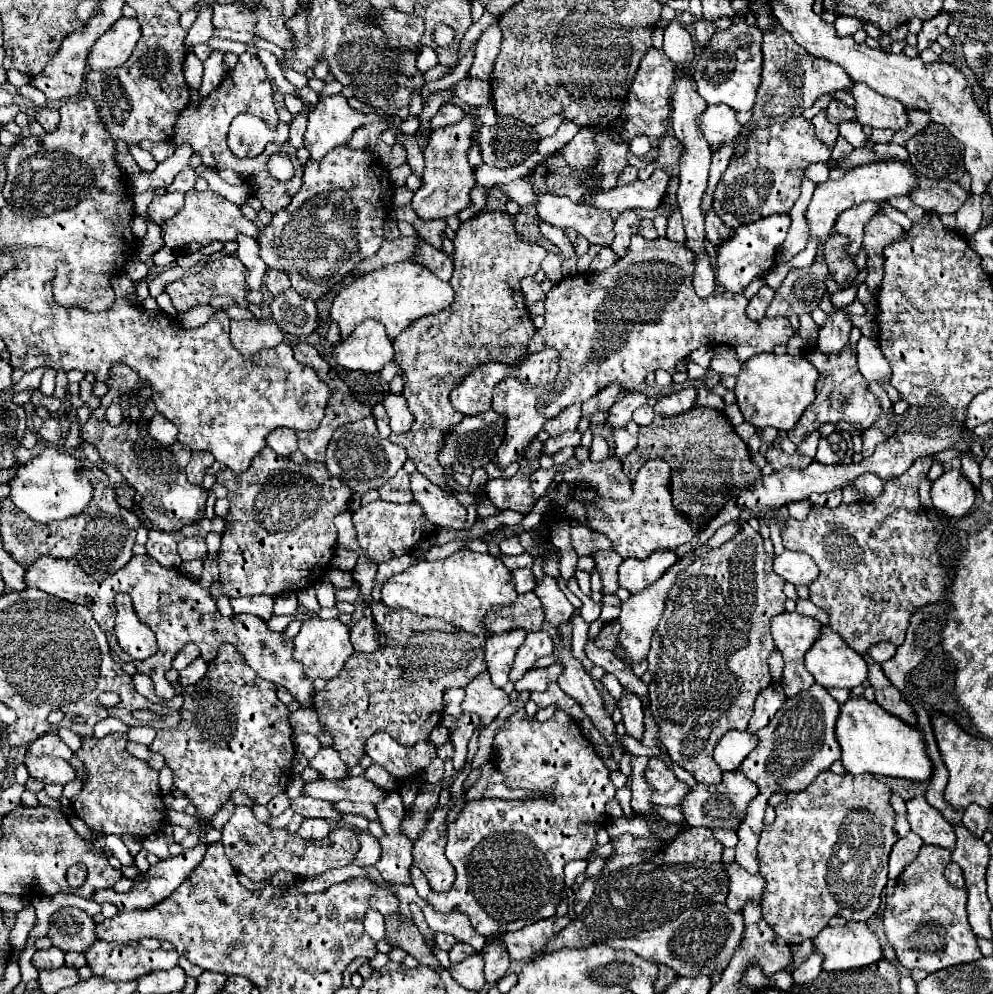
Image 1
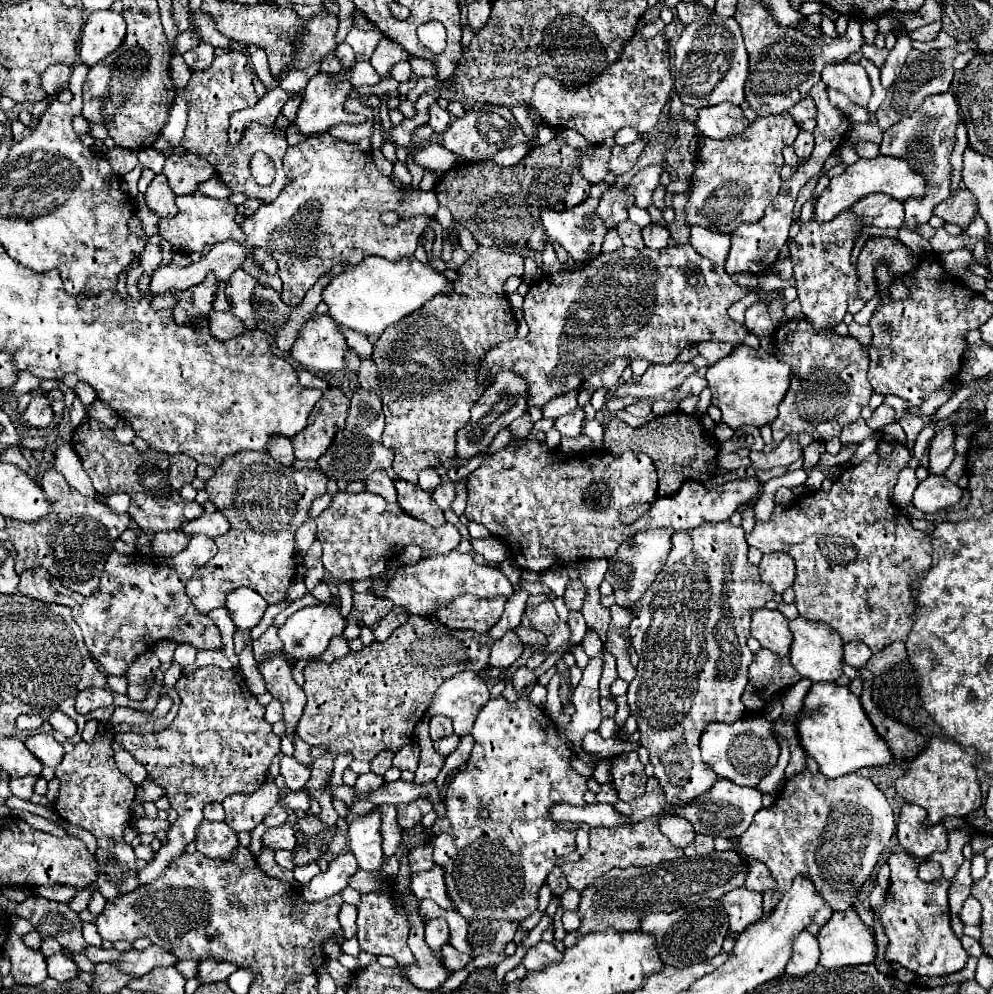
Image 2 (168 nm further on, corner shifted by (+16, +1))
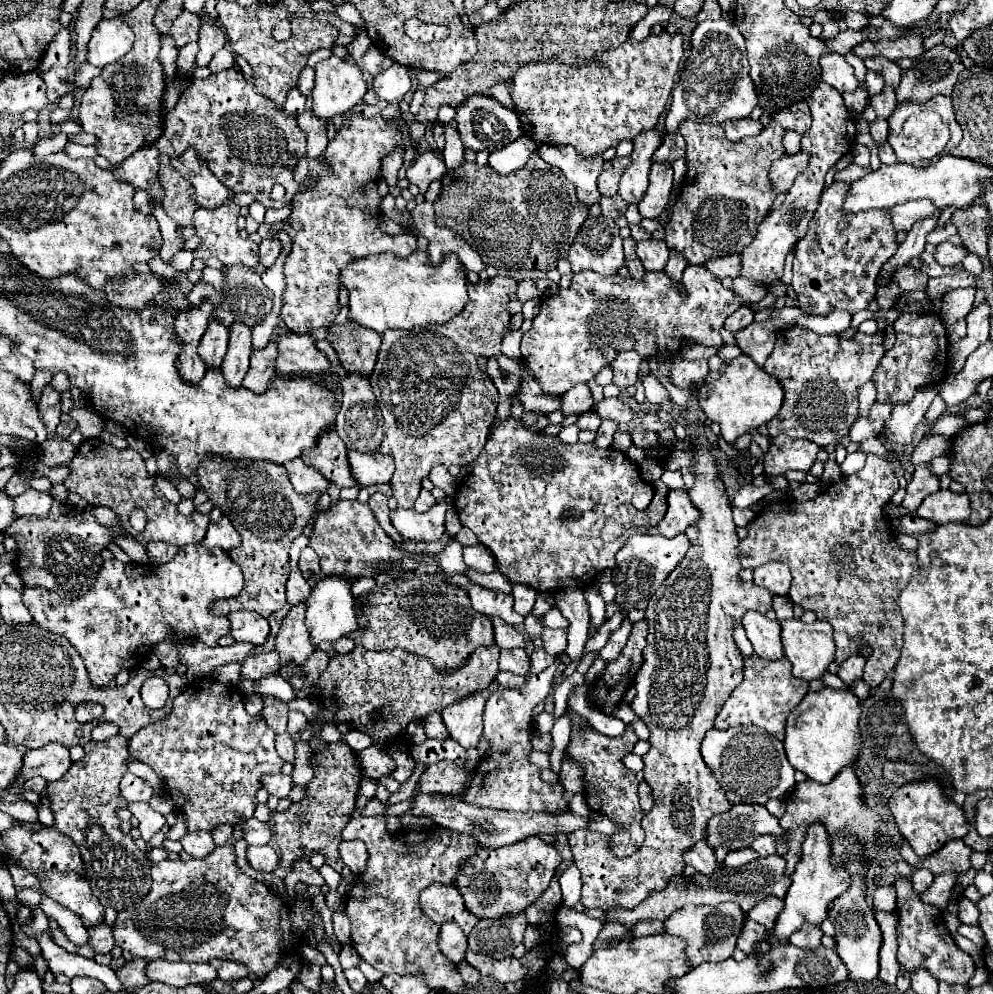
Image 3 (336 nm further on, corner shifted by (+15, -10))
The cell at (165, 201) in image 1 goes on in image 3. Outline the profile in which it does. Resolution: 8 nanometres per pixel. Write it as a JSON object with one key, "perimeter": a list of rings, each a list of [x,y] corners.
{"perimeter":[[[161,167],[159,169],[159,183],[163,187],[163,209],[179,227],[191,227],[193,213],[197,203],[191,199],[189,183],[173,169]]]}

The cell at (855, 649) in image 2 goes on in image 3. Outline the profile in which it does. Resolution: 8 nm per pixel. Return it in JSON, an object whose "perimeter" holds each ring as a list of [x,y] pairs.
{"perimeter":[[[851,655],[845,663],[841,663],[837,675],[851,685],[855,679],[859,679],[863,675],[863,667],[865,667],[865,657],[863,655]]]}

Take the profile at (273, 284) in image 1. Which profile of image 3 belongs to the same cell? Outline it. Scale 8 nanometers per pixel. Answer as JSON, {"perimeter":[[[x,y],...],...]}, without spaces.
{"perimeter":[[[263,239],[261,241],[261,251],[259,251],[259,263],[265,267],[265,269],[271,269],[281,253],[281,245],[277,241],[271,241],[271,239]]]}

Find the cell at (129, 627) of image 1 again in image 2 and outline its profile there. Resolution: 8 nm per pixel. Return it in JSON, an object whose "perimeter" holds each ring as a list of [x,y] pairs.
{"perimeter":[[[54,468],[44,472],[42,484],[48,502],[52,504],[52,512],[28,524],[6,520],[6,532],[18,552],[16,572],[22,574],[28,568],[40,566],[48,570],[54,578],[58,578],[66,588],[90,596],[98,588],[104,562],[108,554],[114,550],[114,540],[128,528],[130,516],[116,514],[106,504],[82,496],[72,486],[68,486],[64,476]]]}

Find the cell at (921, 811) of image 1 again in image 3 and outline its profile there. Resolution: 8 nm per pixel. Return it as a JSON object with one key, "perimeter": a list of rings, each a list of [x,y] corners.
{"perimeter":[[[903,839],[901,843],[901,857],[921,869],[929,869],[933,871],[935,875],[939,873],[945,873],[945,871],[955,871],[955,873],[961,873],[961,871],[967,871],[971,867],[971,861],[969,861],[969,855],[971,855],[971,849],[961,841],[961,839],[951,839],[947,841],[939,851],[935,851],[935,855],[927,855],[927,857],[919,857],[911,851],[909,843]]]}

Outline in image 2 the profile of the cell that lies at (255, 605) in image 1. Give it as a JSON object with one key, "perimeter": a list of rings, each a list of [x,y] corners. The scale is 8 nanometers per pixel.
{"perimeter":[[[236,588],[226,596],[226,608],[238,630],[250,630],[262,620],[262,614],[268,608],[268,604],[254,590]]]}

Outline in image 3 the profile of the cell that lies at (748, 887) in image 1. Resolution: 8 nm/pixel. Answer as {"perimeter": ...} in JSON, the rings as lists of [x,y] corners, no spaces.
{"perimeter":[[[745,917],[743,931],[741,931],[739,939],[737,939],[737,947],[749,955],[749,947],[753,947],[753,943],[757,943],[757,939],[761,939],[761,935],[765,935],[765,931],[767,929],[763,925],[759,925],[759,923]]]}

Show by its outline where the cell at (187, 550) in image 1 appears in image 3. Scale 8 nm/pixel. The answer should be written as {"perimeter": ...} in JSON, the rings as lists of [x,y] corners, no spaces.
{"perimeter":[[[149,543],[147,553],[149,553],[151,563],[163,565],[163,563],[169,563],[169,559],[173,559],[177,555],[177,547],[165,545],[165,543]]]}

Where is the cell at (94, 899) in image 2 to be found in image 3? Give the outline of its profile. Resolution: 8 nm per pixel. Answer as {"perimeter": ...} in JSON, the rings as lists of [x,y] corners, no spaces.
{"perimeter":[[[45,871],[37,875],[41,879],[43,891],[55,899],[59,905],[75,911],[85,927],[99,925],[105,917],[105,907],[97,901],[97,897],[89,889],[89,881],[81,875],[59,873],[59,871]]]}

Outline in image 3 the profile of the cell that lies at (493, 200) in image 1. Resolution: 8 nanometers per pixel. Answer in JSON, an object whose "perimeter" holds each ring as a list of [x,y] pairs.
{"perimeter":[[[467,151],[465,163],[453,171],[447,171],[441,183],[441,195],[433,203],[435,223],[459,233],[481,255],[485,265],[495,265],[499,269],[555,269],[557,259],[565,257],[569,243],[573,243],[581,223],[589,217],[589,207],[577,199],[575,185],[569,183],[557,167],[545,163],[537,153],[531,155],[523,169],[507,177],[499,177],[487,165],[477,167],[473,151]]]}

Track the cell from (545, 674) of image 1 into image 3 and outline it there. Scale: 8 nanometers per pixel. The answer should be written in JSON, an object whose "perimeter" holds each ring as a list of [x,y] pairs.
{"perimeter":[[[535,649],[533,653],[531,653],[531,669],[529,669],[529,673],[531,675],[535,675],[535,673],[541,673],[541,671],[545,671],[551,663],[553,663],[553,657],[549,657],[543,649]]]}

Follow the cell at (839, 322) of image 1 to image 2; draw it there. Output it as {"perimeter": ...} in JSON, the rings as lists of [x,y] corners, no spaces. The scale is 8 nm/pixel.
{"perimeter":[[[846,210],[826,224],[816,224],[816,220],[810,218],[802,224],[802,230],[790,246],[790,260],[794,264],[794,280],[802,312],[816,330],[828,330],[828,326],[840,324],[848,312],[848,300],[858,298],[858,272],[850,258],[854,242],[862,230],[864,224],[860,224],[858,216],[852,210]]]}

